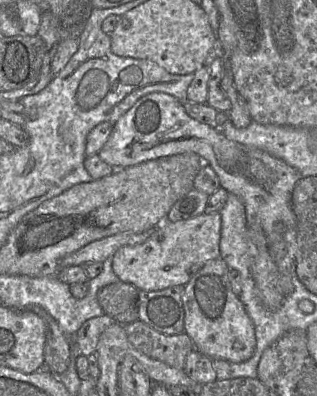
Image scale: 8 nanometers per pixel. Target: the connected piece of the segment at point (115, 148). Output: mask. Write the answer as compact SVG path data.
M155 92L147 94L143 97L141 97L125 114L123 114L116 123L113 124L111 134L105 143L105 145L102 147L102 149L99 151L98 155L101 160L109 164L114 169L123 169L127 167L131 167L149 160L154 160L162 157L168 157L172 155L177 155L181 153L193 153L198 155L204 163L210 165L215 173L218 176L220 187L224 188L229 194L236 195L244 204L245 212L246 212L246 220L247 225L249 227L249 224L255 224L260 223L262 230L264 232L264 235L267 239L267 242L270 241L279 241L280 239L284 238L284 234L288 229L296 229L296 217L292 209L292 203L291 203L291 196L293 188L296 184L296 182L300 179L299 172L287 164L285 161L263 151L255 147L250 147L232 140L227 139L224 134L219 131L219 129L214 129L208 125L202 124L198 122L197 120L190 117L183 107L183 101L179 101L172 95L169 95L167 93L162 92Z

